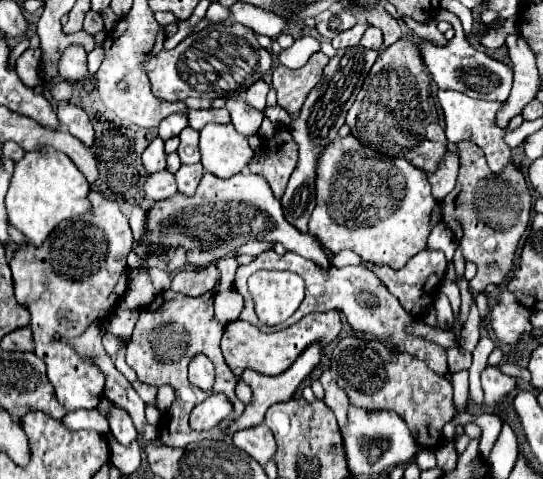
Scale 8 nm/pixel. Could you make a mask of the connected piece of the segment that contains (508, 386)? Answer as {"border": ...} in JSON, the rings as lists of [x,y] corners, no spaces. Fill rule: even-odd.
{"border":[[[488,364],[482,370],[482,388],[486,394],[486,406],[492,408],[492,406],[498,406],[508,394],[516,390],[516,378],[510,378],[502,374],[498,368]]]}

